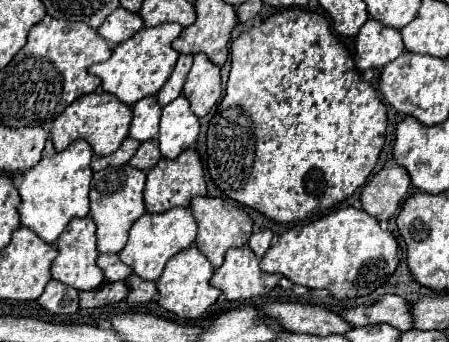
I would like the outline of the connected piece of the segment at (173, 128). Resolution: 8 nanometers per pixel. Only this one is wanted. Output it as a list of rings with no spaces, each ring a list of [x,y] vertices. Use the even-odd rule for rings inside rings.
[[[181,95],[163,107],[161,115],[161,129],[159,129],[159,145],[161,155],[167,159],[177,157],[181,151],[191,147],[199,137],[201,125],[199,117],[191,113],[189,101]]]

